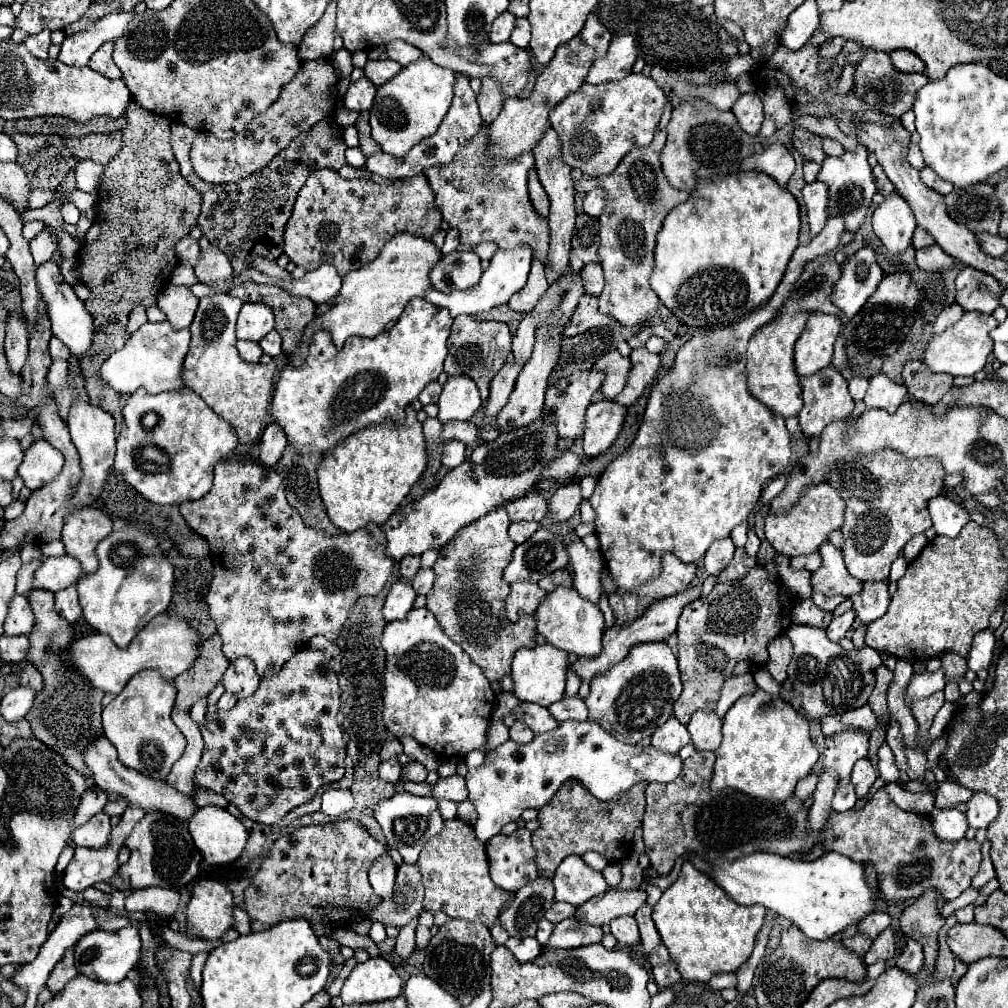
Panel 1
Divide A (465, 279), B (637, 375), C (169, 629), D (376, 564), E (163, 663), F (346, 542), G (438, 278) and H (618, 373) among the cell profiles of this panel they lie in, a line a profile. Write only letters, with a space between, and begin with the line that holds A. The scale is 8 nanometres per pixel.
A G
B
C E
D F
H

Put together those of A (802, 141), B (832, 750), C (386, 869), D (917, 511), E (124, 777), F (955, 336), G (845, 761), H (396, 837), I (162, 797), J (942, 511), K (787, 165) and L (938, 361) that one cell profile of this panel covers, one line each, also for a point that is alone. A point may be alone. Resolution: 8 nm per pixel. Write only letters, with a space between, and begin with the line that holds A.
A
B G
C
D
E I
F L
H
J
K

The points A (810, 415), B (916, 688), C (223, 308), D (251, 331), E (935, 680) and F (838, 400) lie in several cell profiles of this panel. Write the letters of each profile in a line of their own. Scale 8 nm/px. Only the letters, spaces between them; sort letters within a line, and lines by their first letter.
A F
B E
C
D

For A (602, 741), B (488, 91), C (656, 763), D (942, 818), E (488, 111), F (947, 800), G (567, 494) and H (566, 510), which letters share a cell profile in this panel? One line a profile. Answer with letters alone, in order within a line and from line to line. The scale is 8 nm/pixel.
A C
B E
D
F
G H

